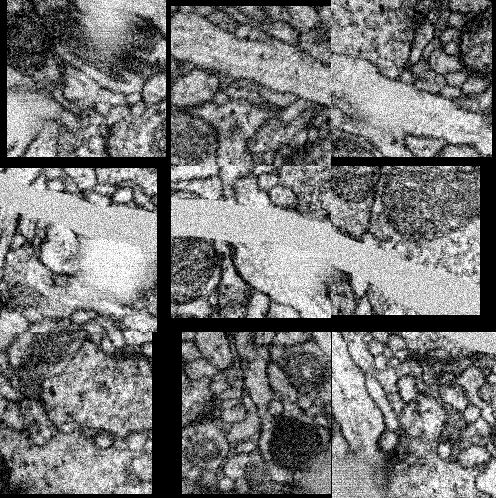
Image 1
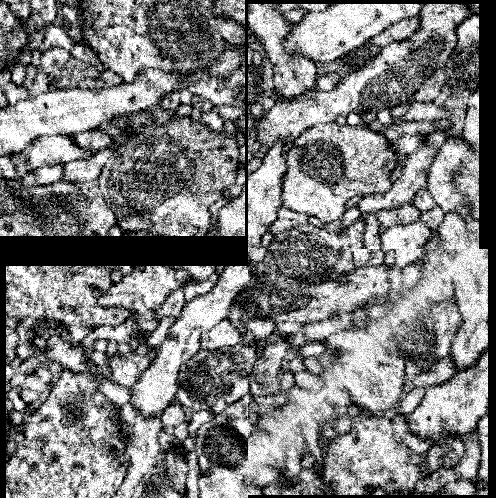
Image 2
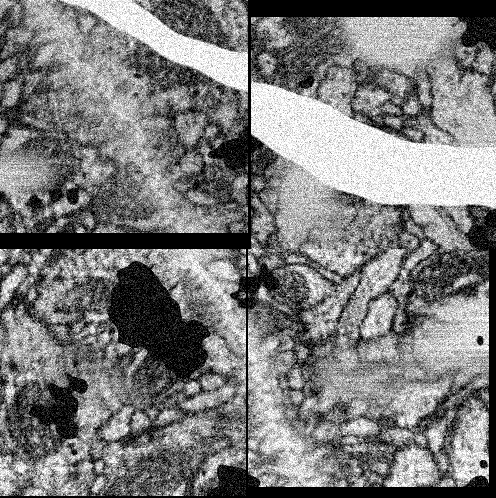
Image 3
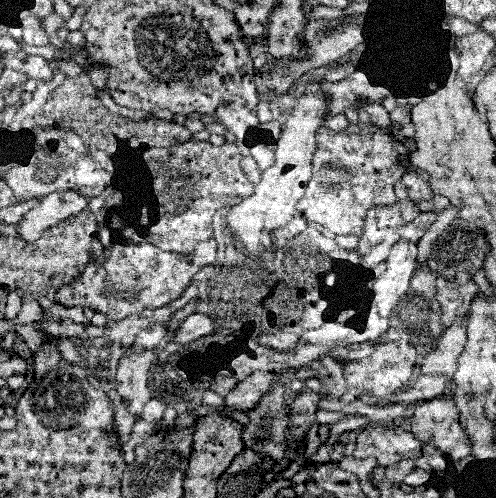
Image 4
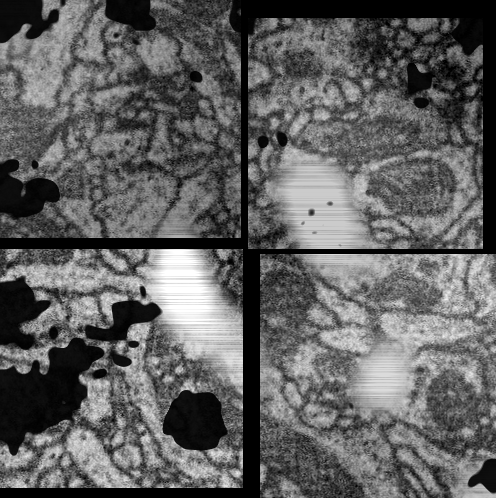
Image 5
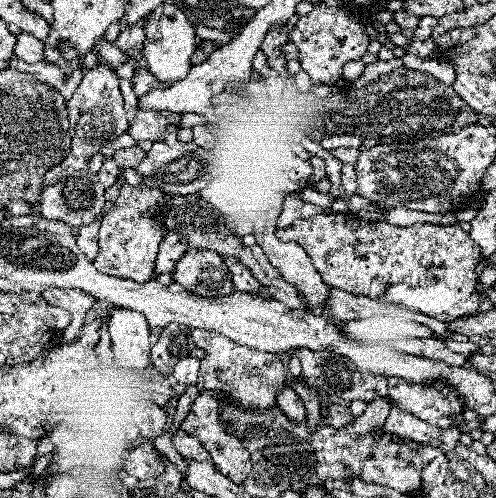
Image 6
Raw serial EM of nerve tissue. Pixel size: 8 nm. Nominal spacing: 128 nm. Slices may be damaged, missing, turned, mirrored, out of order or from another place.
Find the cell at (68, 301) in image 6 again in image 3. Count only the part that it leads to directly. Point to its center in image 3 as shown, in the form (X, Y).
(385, 350)

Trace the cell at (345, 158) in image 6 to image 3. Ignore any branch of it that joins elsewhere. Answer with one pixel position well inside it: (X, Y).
(118, 150)

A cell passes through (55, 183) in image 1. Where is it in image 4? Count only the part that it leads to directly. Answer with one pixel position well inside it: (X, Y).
(417, 189)

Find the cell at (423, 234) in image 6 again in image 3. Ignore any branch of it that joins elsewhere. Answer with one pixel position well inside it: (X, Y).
(110, 277)

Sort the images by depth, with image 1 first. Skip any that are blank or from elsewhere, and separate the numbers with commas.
1, 2, 4, 3, 5, 6

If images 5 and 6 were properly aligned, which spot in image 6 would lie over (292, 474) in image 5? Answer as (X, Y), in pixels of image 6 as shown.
(281, 469)

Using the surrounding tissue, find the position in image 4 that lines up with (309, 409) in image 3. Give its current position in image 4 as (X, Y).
(316, 397)

